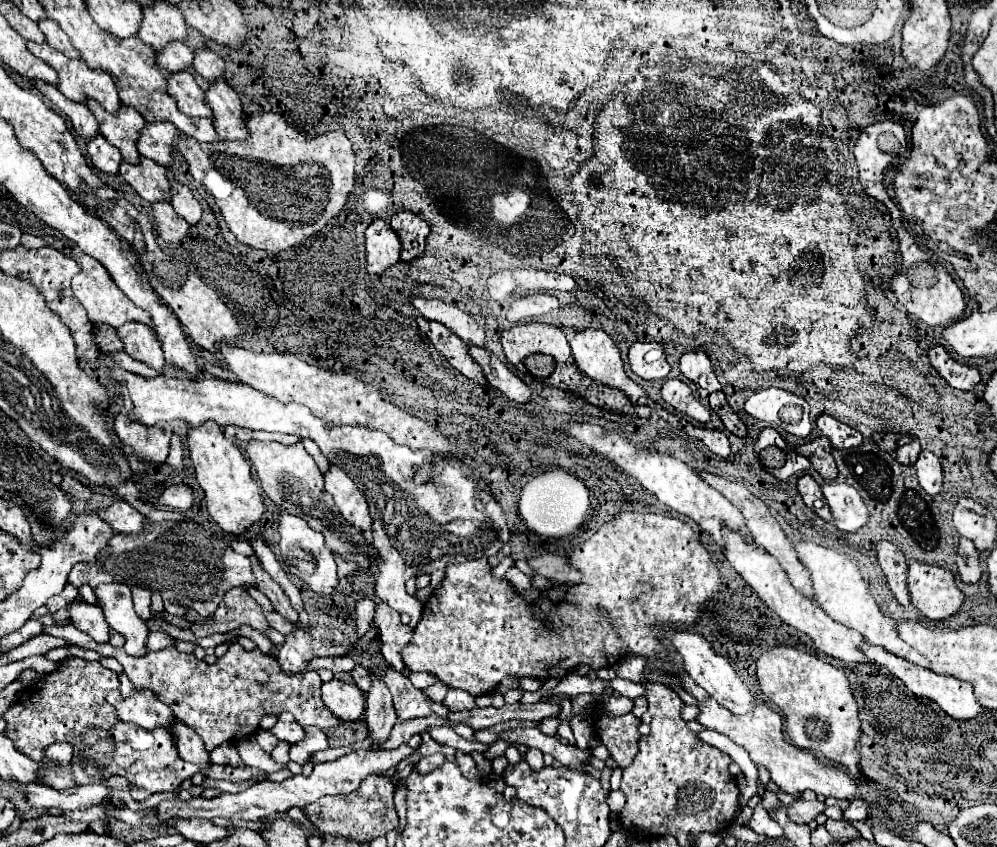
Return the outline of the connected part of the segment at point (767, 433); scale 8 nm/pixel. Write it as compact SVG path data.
M764 428L760 434L758 434L760 438L756 440L756 444L754 444L754 452L758 454L760 450L764 450L764 448L768 448L768 446L774 446L776 444L776 438L780 436L774 428Z

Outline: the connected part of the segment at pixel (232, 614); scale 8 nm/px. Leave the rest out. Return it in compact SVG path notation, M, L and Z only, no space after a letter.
M228 590L212 618L200 618L198 622L190 624L184 618L176 618L164 612L164 620L180 626L180 628L190 628L196 636L210 636L210 634L226 634L230 630L236 630L242 624L248 624L260 632L268 628L268 622L260 610L260 606L254 602L252 596L244 596L240 590Z

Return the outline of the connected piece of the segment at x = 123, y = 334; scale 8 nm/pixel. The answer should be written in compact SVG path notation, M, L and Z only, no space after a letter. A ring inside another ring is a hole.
M128 322L118 328L118 336L126 346L126 354L130 354L136 360L146 362L148 366L152 366L156 370L164 368L160 344L150 326L142 324L142 322Z

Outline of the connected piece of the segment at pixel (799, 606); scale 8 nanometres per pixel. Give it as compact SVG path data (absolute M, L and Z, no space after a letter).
M724 532L724 540L726 540L726 552L724 552L726 560L758 592L758 596L764 600L764 604L770 610L774 610L786 624L808 634L820 652L824 652L836 660L858 662L858 664L870 662L870 658L866 658L866 654L860 650L860 646L864 644L864 638L860 636L860 632L842 628L842 624L832 622L832 618L818 604L800 596L800 592L796 592L796 588L792 588L788 574L782 570L782 566L776 560L772 560L772 556L768 556L756 544L744 544L744 540L740 540L740 536L736 536L736 532Z

